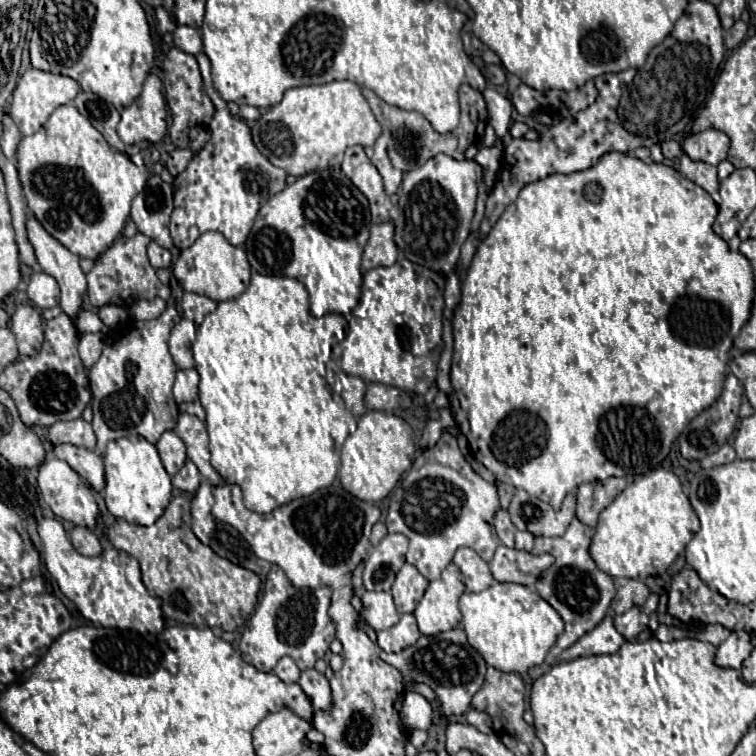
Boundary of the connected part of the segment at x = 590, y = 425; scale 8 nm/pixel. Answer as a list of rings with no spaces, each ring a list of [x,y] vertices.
[[[605,153],[597,165],[585,169],[585,171],[575,171],[575,173],[553,173],[545,179],[539,179],[535,183],[525,185],[515,203],[509,205],[505,209],[505,213],[501,215],[501,219],[491,227],[489,235],[481,241],[471,267],[465,275],[463,287],[461,287],[461,301],[455,307],[453,315],[453,338],[454,351],[450,369],[450,381],[452,385],[451,395],[449,395],[449,407],[456,424],[461,429],[461,433],[467,437],[469,447],[473,453],[477,453],[477,459],[503,483],[515,485],[517,489],[525,489],[529,495],[539,497],[541,501],[549,503],[553,509],[559,509],[565,495],[573,493],[573,489],[577,489],[581,483],[589,483],[589,481],[603,481],[607,477],[627,477],[627,475],[643,475],[657,469],[661,465],[661,461],[667,457],[671,443],[679,437],[679,433],[685,429],[685,425],[697,417],[705,407],[711,407],[713,401],[721,395],[723,389],[723,381],[725,381],[725,371],[727,371],[727,361],[729,361],[729,351],[733,347],[733,339],[737,337],[739,329],[745,325],[745,321],[749,319],[749,311],[751,311],[751,301],[755,297],[755,277],[753,277],[753,269],[751,263],[747,261],[745,255],[735,253],[729,249],[729,245],[713,233],[713,221],[717,215],[717,203],[711,199],[711,195],[701,189],[699,185],[695,185],[693,181],[689,181],[685,175],[681,175],[679,171],[675,171],[673,167],[667,167],[663,163],[645,163],[629,153]]]

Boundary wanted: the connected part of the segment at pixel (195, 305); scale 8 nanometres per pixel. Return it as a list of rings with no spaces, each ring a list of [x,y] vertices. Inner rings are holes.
[[[185,293],[183,295],[183,301],[181,301],[181,307],[183,307],[183,315],[191,321],[195,321],[197,325],[203,323],[205,315],[209,315],[211,311],[217,309],[217,302],[205,295],[197,295],[197,293]]]

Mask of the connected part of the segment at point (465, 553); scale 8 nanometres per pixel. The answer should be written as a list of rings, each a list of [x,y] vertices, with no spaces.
[[[459,549],[453,557],[453,563],[461,569],[463,577],[467,579],[467,589],[469,591],[485,591],[485,587],[489,587],[495,579],[489,571],[489,565],[473,551],[473,549]]]

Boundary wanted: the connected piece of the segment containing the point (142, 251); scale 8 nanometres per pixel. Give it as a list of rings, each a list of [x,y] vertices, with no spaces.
[[[137,233],[131,239],[121,235],[113,241],[113,245],[103,255],[99,255],[93,269],[87,273],[87,295],[93,307],[103,307],[109,303],[119,307],[131,307],[137,299],[153,299],[153,297],[169,299],[171,295],[169,285],[163,285],[157,279],[155,269],[147,259],[149,241],[151,239],[145,237],[143,233]]]

